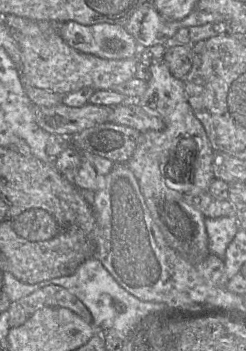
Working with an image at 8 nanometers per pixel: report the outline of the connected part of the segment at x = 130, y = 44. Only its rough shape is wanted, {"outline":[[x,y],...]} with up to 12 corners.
{"outline":[[121,24],[57,27],[74,49],[106,59],[138,57]]}

